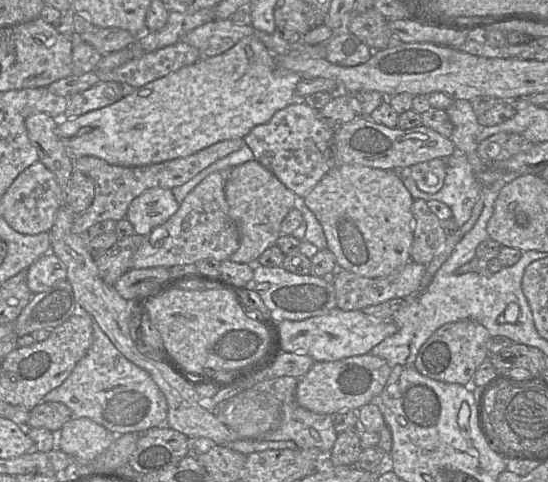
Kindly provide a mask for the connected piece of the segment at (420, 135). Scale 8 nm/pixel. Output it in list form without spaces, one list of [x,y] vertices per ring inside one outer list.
[[[366,117],[336,128],[333,137],[333,165],[361,165],[370,168],[394,170],[411,167],[432,159],[447,159],[456,150],[450,138],[435,130],[419,126],[403,130],[377,124]]]

